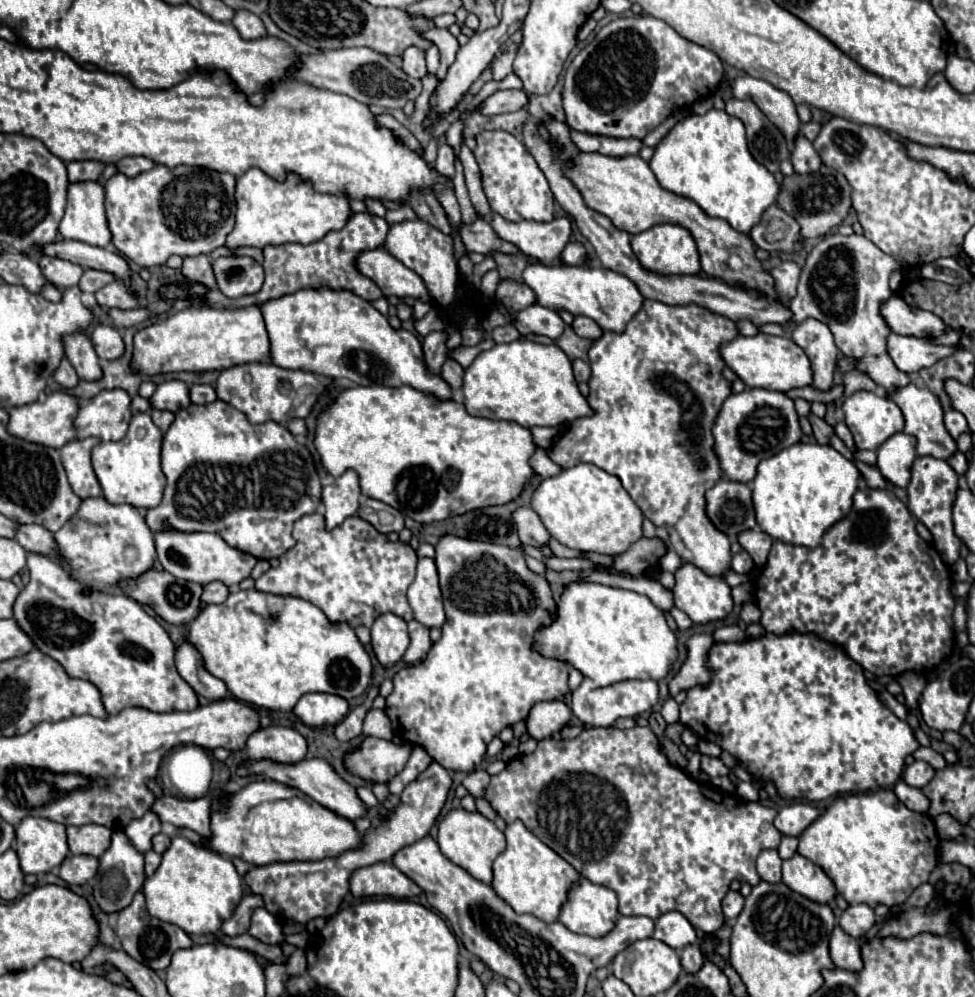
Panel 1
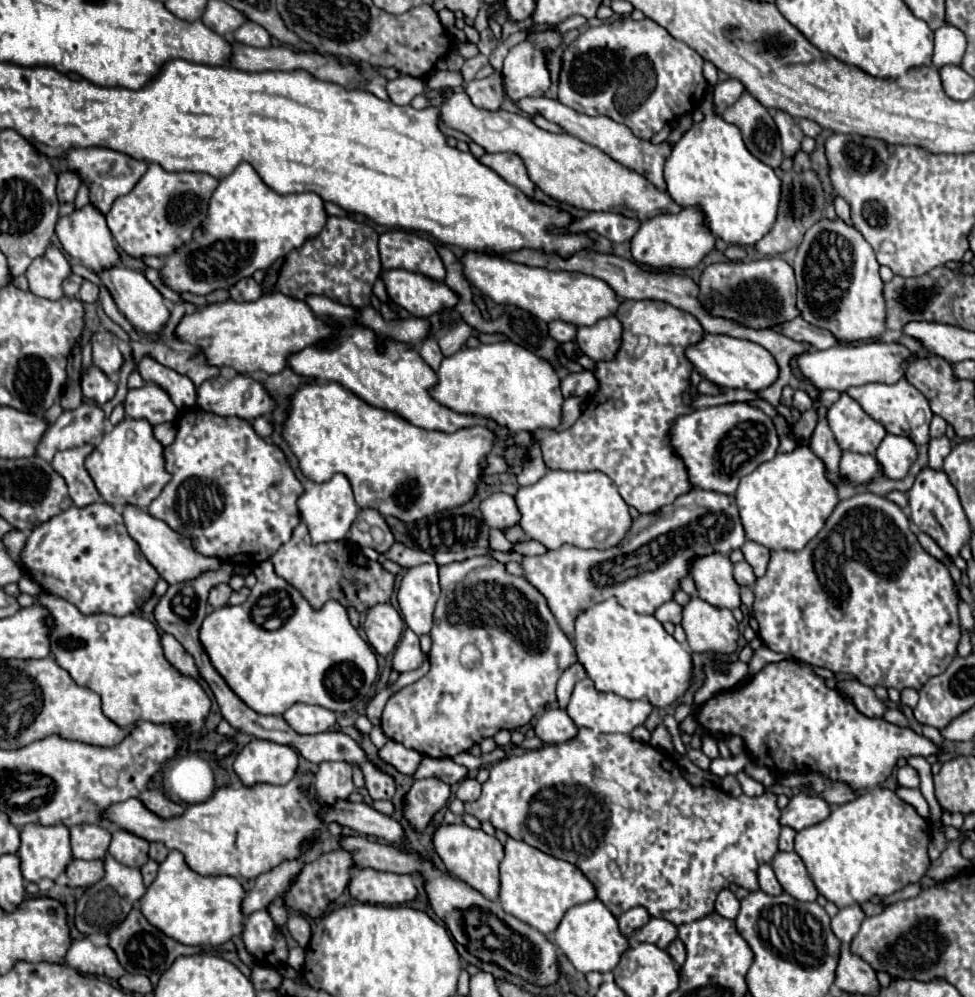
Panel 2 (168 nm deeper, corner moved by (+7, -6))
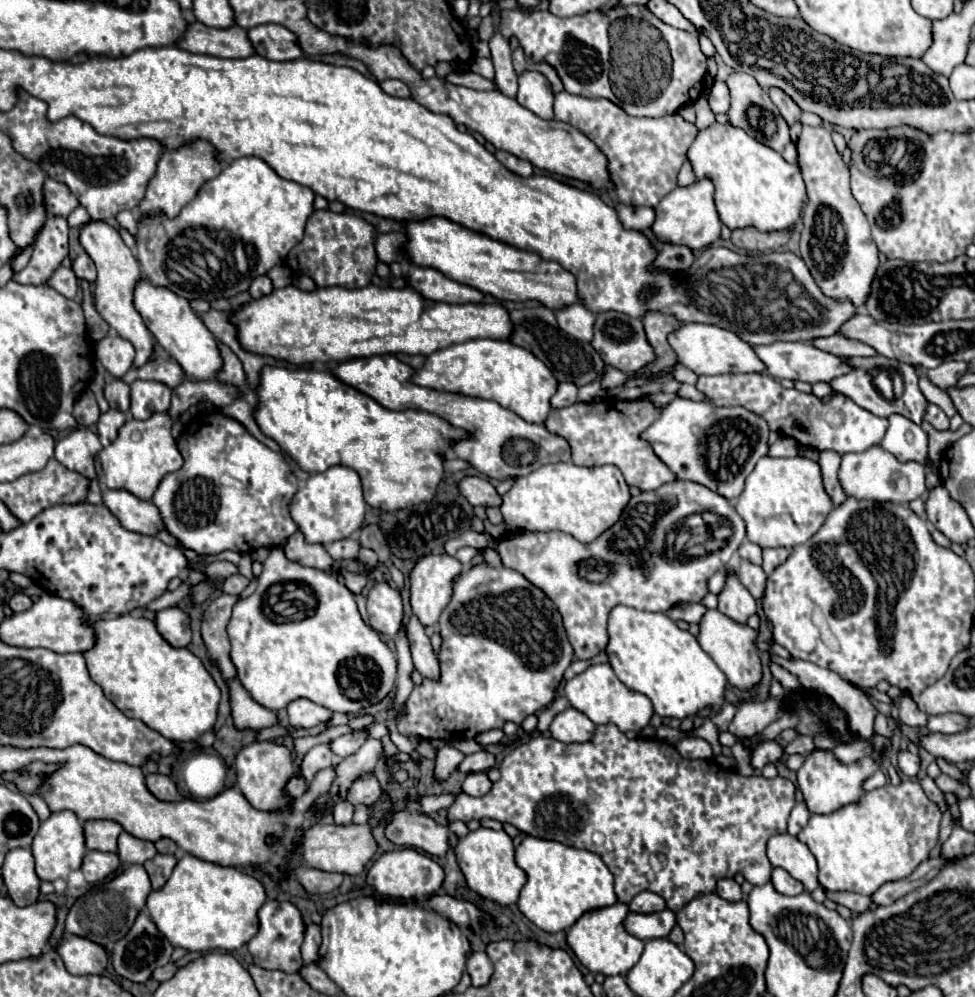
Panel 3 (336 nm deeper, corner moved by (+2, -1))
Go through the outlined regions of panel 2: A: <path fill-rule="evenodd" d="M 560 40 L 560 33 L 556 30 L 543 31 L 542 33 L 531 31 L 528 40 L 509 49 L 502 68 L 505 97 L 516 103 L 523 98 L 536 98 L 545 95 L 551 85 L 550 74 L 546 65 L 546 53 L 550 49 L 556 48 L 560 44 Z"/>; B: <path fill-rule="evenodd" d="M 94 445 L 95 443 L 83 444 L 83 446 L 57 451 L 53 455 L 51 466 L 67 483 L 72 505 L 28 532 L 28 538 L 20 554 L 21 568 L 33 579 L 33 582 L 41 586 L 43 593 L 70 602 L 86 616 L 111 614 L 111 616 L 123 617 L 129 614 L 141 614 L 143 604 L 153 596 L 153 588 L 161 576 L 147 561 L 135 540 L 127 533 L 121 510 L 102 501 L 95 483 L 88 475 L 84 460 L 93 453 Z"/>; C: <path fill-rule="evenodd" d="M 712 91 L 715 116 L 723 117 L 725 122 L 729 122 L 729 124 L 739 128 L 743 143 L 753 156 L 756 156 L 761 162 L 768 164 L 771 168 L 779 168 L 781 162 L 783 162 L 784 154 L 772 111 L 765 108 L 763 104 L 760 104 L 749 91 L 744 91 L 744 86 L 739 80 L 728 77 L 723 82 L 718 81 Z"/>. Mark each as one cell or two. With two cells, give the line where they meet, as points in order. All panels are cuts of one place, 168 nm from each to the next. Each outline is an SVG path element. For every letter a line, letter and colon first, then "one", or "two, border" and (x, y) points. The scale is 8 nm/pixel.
A: one
B: two, border (101, 501), (95, 501), (84, 507), (72, 505)
C: two, border (744, 91), (722, 112), (722, 116)

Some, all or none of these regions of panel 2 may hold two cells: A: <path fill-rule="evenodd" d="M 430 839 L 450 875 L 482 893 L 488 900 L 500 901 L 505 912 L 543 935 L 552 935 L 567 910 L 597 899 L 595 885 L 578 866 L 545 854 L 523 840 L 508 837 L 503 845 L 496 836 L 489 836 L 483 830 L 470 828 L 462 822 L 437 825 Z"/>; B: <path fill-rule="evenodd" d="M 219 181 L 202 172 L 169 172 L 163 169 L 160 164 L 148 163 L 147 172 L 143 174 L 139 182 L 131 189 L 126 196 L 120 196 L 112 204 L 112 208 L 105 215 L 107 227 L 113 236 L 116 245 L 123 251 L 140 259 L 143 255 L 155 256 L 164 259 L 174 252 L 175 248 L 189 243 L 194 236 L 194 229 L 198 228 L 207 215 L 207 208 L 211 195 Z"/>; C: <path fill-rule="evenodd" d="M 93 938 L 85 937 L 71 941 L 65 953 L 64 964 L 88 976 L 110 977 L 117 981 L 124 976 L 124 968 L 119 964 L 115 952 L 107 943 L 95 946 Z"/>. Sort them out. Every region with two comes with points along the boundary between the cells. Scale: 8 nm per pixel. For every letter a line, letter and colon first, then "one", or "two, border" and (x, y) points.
A: two, border (504, 845), (503, 857), (498, 865), (499, 900)
B: one
C: one

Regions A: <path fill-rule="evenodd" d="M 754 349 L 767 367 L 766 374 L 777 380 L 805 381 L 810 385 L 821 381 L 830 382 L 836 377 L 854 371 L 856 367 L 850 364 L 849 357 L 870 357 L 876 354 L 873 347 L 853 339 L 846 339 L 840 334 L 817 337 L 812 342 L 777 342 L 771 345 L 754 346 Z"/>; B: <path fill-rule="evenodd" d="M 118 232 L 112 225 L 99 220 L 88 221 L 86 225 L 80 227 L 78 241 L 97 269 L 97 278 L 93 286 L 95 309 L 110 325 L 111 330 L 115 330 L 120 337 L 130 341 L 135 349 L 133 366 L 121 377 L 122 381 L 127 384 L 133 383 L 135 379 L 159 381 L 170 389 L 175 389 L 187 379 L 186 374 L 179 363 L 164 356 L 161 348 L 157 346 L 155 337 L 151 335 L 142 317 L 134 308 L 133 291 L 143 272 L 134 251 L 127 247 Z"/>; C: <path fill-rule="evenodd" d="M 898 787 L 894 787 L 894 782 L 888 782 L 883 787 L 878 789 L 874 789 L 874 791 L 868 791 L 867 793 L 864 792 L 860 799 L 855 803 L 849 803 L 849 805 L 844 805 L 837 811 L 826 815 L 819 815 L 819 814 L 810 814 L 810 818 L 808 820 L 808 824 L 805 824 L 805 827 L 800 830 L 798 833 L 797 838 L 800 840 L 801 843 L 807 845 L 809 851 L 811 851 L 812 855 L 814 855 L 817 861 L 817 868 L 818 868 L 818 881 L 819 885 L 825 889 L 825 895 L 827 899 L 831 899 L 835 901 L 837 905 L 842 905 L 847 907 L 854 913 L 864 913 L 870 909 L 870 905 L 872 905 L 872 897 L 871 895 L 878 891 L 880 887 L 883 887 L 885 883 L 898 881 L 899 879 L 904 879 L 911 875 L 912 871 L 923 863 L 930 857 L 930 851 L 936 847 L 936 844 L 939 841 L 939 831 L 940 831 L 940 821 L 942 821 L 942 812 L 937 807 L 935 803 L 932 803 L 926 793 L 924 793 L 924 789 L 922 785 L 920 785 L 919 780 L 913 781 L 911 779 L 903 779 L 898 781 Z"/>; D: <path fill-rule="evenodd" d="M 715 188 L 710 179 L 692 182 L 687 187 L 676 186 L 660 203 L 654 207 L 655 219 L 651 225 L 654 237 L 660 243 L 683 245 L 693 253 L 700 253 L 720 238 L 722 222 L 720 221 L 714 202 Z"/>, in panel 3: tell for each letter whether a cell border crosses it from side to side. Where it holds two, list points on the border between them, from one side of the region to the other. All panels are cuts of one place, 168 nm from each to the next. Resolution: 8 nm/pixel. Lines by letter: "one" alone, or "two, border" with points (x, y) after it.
A: two, border (810, 344), (822, 350), (844, 355), (847, 358)
B: two, border (156, 345), (144, 364), (138, 367), (132, 366)
C: two, border (825, 891), (848, 890), (870, 896)
D: one

